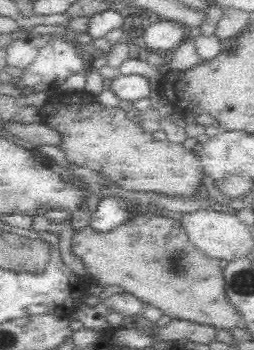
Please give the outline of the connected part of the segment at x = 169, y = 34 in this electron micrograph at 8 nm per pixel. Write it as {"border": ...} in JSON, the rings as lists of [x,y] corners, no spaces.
{"border":[[[161,18],[140,32],[148,46],[149,54],[157,51],[177,50],[184,44],[183,38],[188,28],[169,19]]]}

